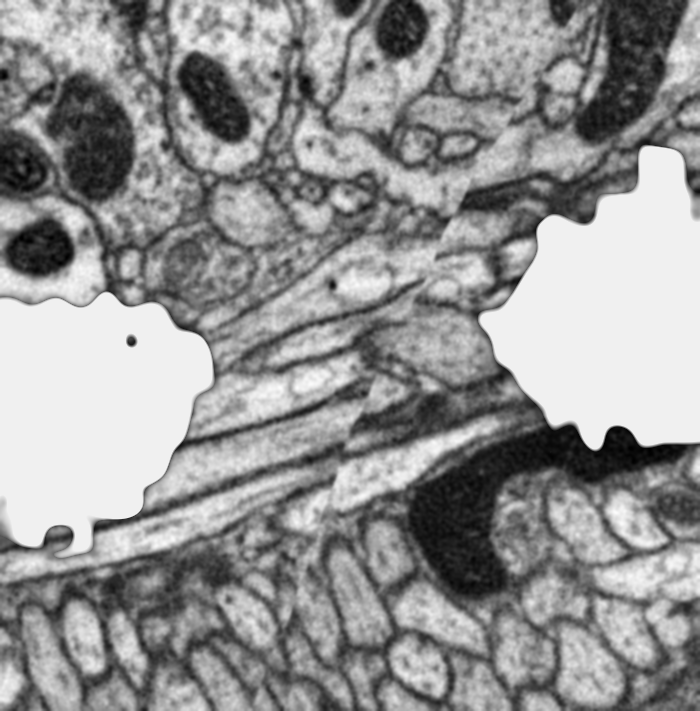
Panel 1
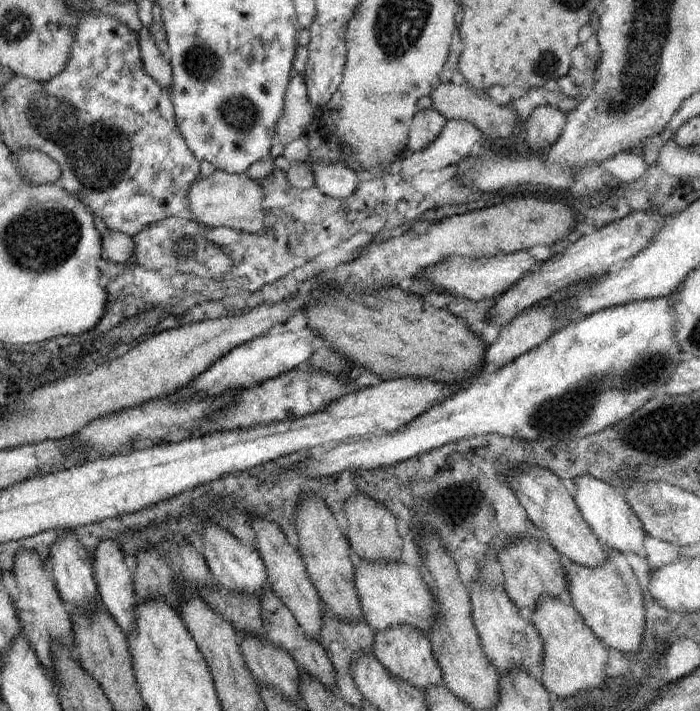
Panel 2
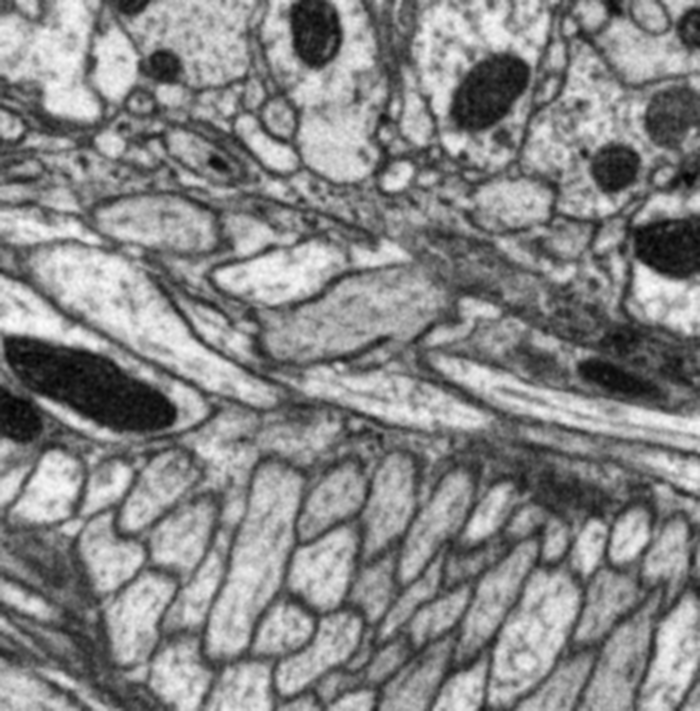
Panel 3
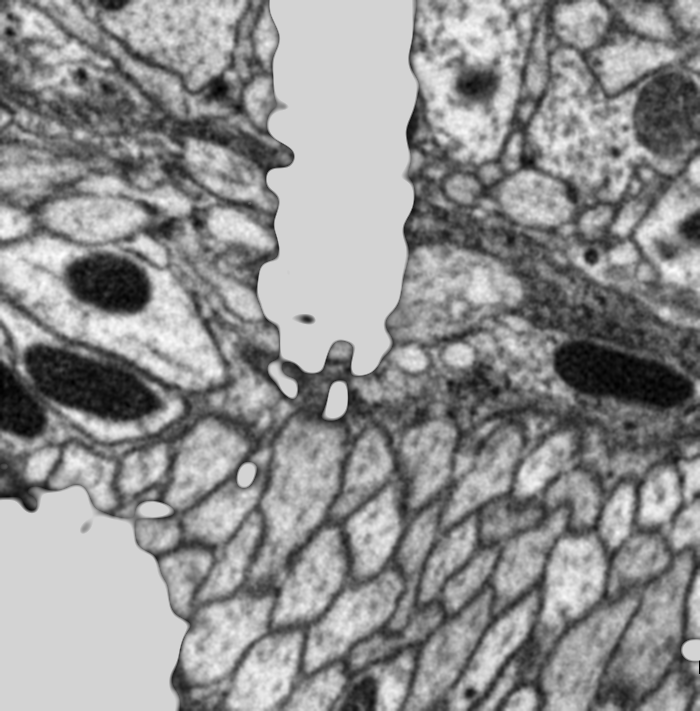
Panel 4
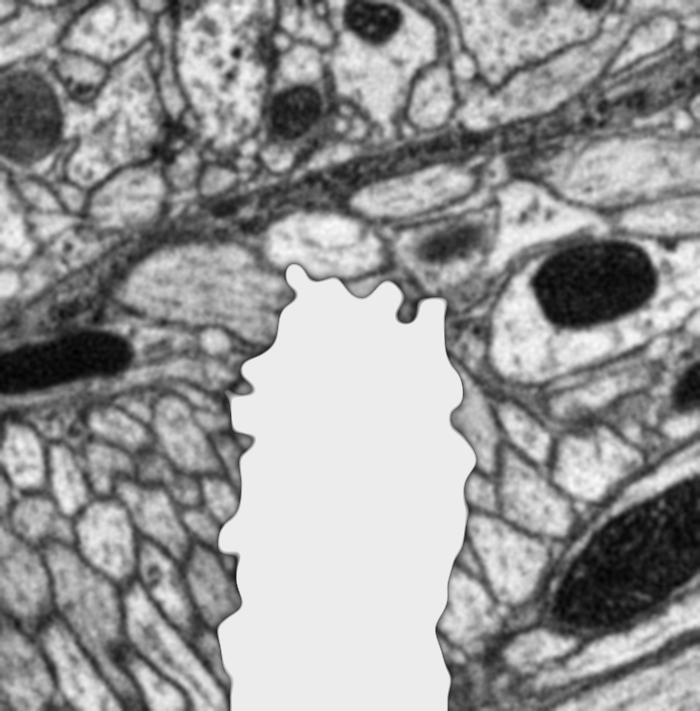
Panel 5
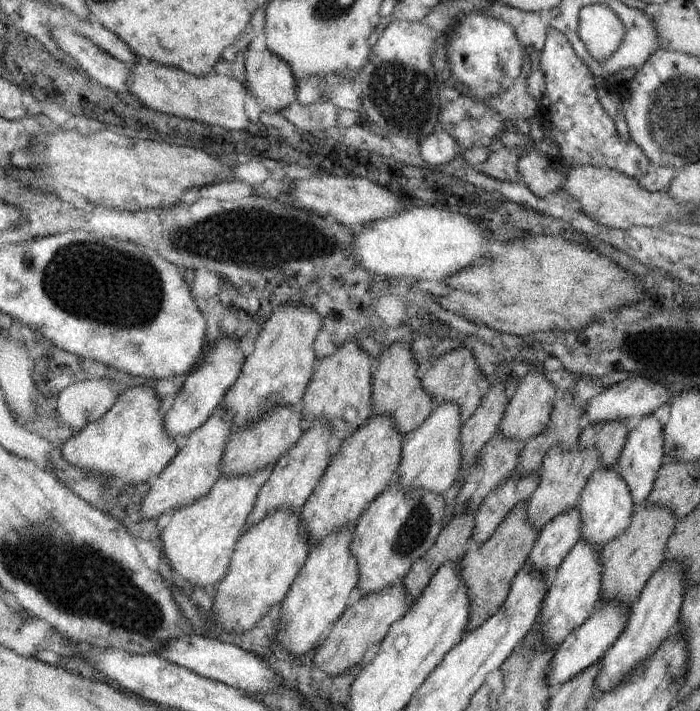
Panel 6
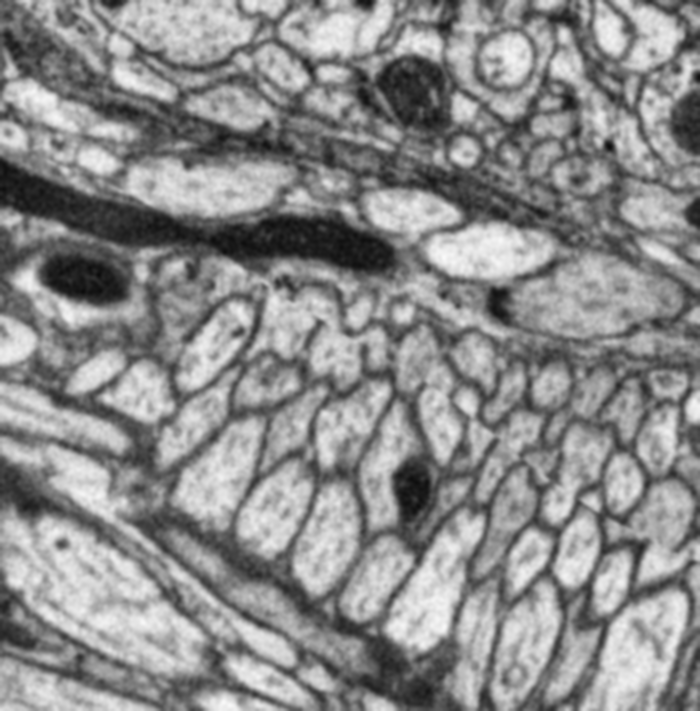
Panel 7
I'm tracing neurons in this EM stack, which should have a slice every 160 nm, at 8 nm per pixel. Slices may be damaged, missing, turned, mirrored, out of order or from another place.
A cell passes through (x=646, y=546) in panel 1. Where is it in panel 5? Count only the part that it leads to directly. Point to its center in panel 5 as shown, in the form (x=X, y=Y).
(x=529, y=437)

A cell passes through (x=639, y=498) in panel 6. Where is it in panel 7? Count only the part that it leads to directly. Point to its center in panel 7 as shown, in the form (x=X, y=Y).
(x=656, y=445)

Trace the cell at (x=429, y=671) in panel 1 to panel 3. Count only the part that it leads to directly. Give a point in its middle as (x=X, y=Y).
(x=285, y=625)

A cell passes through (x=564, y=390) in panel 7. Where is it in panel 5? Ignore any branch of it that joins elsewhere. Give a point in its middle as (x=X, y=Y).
(x=180, y=439)

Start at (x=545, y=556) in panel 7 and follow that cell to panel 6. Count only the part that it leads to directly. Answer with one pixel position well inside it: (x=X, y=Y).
(x=433, y=707)

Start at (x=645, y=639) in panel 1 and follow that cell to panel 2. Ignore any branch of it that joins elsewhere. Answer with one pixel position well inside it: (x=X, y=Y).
(x=609, y=598)

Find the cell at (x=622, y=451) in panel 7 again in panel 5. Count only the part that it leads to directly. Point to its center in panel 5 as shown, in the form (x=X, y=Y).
(x=106, y=539)

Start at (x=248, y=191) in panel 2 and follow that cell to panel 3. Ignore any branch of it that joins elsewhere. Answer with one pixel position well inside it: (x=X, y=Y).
(x=503, y=205)

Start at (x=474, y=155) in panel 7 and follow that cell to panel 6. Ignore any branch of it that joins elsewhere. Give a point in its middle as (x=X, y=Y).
(x=438, y=149)

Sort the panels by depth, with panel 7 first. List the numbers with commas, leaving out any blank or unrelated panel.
7, 6, 5, 4, 3, 2, 1

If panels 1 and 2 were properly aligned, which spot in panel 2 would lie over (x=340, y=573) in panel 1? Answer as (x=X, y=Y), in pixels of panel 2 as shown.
(x=335, y=585)

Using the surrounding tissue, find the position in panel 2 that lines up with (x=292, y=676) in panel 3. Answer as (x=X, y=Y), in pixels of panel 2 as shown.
(x=395, y=680)

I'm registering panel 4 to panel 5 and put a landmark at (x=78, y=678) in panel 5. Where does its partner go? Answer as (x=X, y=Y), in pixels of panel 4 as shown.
(x=621, y=678)

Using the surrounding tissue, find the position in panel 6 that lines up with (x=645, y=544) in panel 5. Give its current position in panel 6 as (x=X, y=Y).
(x=54, y=544)

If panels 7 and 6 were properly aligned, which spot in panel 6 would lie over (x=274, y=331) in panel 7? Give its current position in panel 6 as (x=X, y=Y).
(x=287, y=338)

